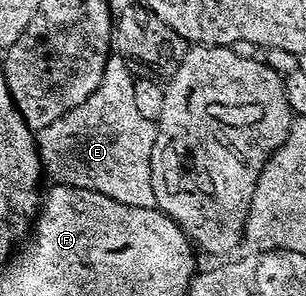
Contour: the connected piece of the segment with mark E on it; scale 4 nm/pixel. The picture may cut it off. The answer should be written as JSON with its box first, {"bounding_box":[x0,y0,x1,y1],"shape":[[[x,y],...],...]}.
{"bounding_box":[36,55,158,208],"shape":[[[111,55],[104,70],[102,84],[96,92],[83,105],[76,106],[70,113],[39,131],[36,139],[43,165],[48,169],[49,175],[51,172],[55,176],[55,181],[65,182],[72,188],[83,188],[96,194],[104,194],[104,198],[112,198],[112,202],[124,202],[124,206],[153,208],[153,150],[158,129],[155,121],[143,118],[139,113],[132,95],[135,77],[130,76],[130,68],[131,65],[121,56]]]}

